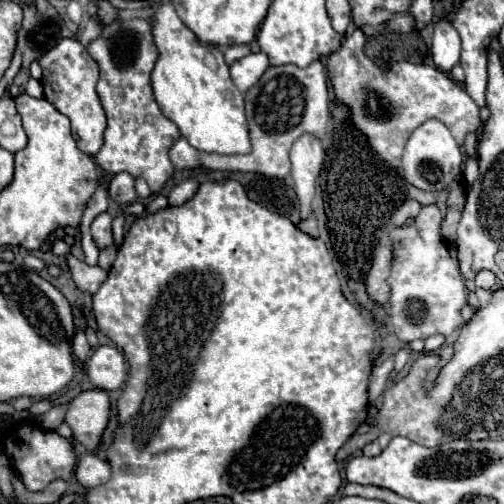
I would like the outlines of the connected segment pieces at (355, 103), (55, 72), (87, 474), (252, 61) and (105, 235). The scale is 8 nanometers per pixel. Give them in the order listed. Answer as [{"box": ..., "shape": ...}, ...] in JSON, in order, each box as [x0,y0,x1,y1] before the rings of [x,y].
[{"box":[327,30,479,166],"shape":[[[355,30],[343,40],[339,50],[327,58],[327,72],[337,102],[349,108],[353,126],[367,136],[369,146],[385,162],[399,166],[411,132],[429,118],[441,120],[451,130],[459,146],[465,144],[465,136],[469,132],[477,132],[479,106],[471,100],[465,88],[451,80],[443,70],[425,64],[411,64],[407,60],[379,66],[365,56],[363,44],[365,34]]]},{"box":[39,38,107,156],"shape":[[[71,38],[61,40],[39,60],[39,64],[43,68],[41,82],[45,100],[49,100],[61,114],[65,114],[71,120],[71,130],[79,150],[83,150],[89,156],[95,156],[103,146],[103,132],[107,128],[107,118],[101,100],[95,92],[95,84],[99,80],[99,66],[87,54],[85,46]]]},{"box":[75,452,111,488],"shape":[[[87,452],[79,458],[77,462],[77,468],[75,468],[75,478],[81,486],[85,488],[91,488],[91,486],[99,486],[99,484],[105,484],[111,476],[111,468],[105,460],[97,458],[95,454]]]},{"box":[231,52,269,92],"shape":[[[263,52],[257,54],[247,54],[245,58],[237,60],[235,64],[231,64],[231,78],[235,82],[235,86],[241,92],[247,92],[251,86],[257,84],[259,76],[263,76],[263,72],[269,68],[269,58]]]},{"box":[91,212,113,250],"shape":[[[107,212],[99,214],[91,224],[91,234],[99,250],[113,244],[113,232],[111,232],[111,216]]]}]

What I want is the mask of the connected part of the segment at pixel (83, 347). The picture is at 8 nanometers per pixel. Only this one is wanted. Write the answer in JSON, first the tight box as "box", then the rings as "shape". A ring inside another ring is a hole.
{"box":[73,332,91,362],"shape":[[[85,332],[75,334],[75,338],[73,338],[73,354],[83,362],[91,356],[91,346],[89,346],[89,342],[85,338]]]}

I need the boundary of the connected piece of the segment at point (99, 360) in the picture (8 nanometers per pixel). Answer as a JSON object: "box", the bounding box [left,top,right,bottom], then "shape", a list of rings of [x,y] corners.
{"box":[87,346,125,390],"shape":[[[97,346],[87,364],[87,376],[93,386],[103,390],[117,390],[125,384],[125,358],[115,346]]]}

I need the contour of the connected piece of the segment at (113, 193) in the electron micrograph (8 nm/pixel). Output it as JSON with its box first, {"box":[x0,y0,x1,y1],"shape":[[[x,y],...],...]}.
{"box":[109,172,137,206],"shape":[[[119,172],[111,178],[109,182],[109,196],[121,204],[121,206],[127,206],[131,202],[137,200],[137,192],[135,192],[135,178],[127,172]]]}

